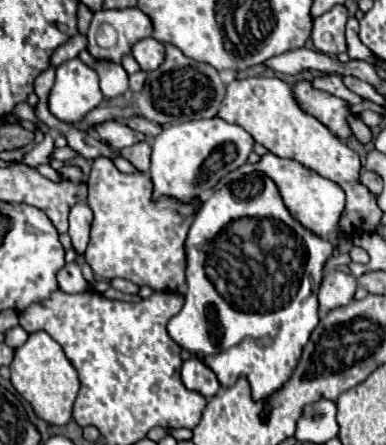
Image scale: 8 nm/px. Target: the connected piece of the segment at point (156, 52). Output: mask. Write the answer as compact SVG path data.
M149 36L149 38L135 42L135 46L131 48L131 54L137 60L137 64L141 66L141 70L151 72L151 70L159 68L161 62L165 60L165 46L159 40Z

